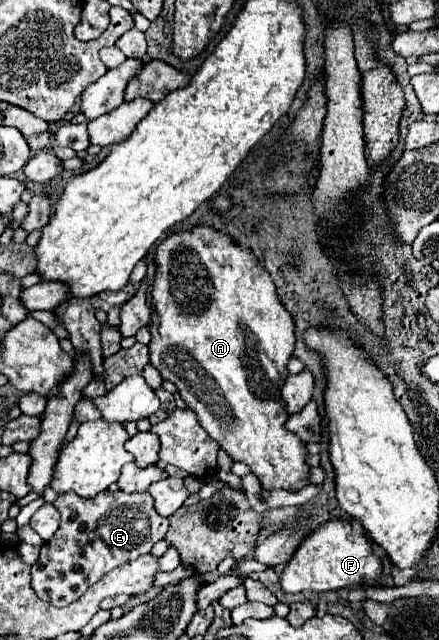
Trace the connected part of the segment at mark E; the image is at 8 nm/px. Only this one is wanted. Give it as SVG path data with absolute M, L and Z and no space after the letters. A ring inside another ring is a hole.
M103 491L93 499L83 499L77 493L61 493L53 505L61 513L61 525L51 541L43 543L37 563L31 567L31 585L39 599L55 607L77 601L107 571L149 553L169 529L169 521L155 511L153 497L147 491Z

